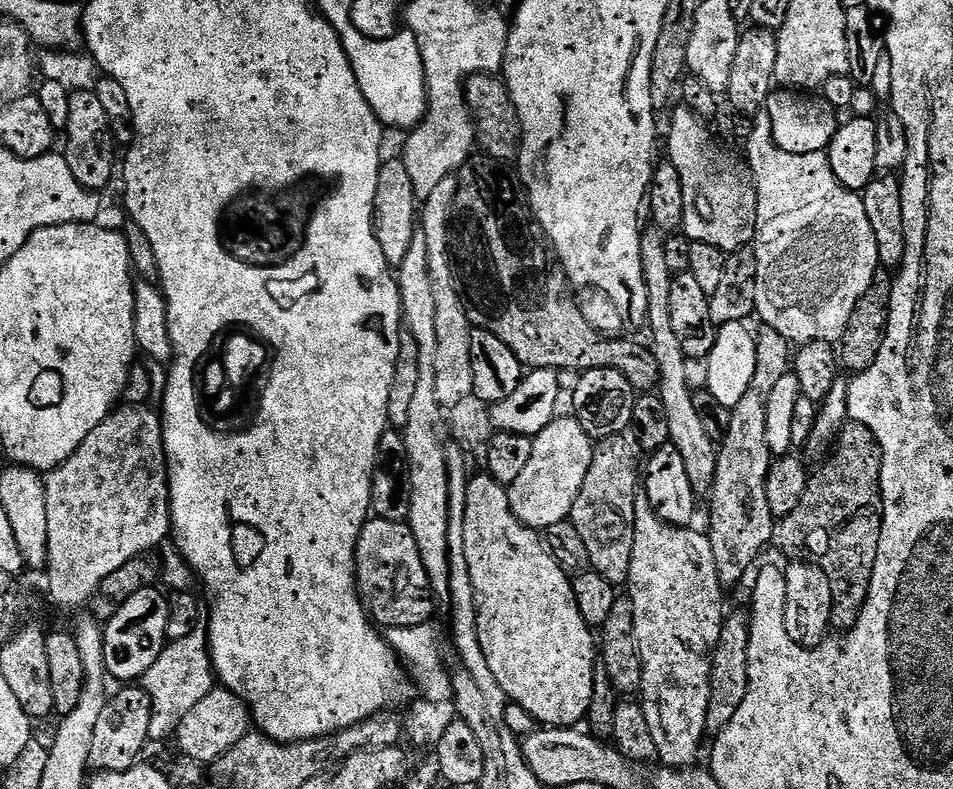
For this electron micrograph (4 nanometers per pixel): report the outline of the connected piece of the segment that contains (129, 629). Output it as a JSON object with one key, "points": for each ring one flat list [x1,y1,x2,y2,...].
{"points":[[159,587,138,590,103,625,104,666,109,677,120,682,136,682,154,666,168,640,168,596]]}

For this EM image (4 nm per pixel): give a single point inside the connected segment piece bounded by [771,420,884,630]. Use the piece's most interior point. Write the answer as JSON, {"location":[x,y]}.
{"location":[836,524]}

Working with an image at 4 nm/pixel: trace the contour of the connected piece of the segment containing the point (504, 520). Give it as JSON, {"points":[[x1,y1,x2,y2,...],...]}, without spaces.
{"points":[[489,474,473,475,468,481,464,557,476,591,476,625,482,654,486,654,494,678,498,678,498,686,502,686,511,703,530,713,537,725,549,728,579,725,590,710,594,672,598,667,598,644,593,629,582,618,578,602,574,602,569,573,548,553,541,533,528,528,511,512,507,487]]}

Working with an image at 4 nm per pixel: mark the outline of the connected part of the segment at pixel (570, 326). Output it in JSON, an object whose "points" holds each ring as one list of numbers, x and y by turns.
{"points":[[491,158,484,160,469,159,460,167,456,176,456,207,454,219,450,225,450,244,454,249,457,261,469,264,480,279,480,288,459,289,464,302,466,318,472,328,481,328,501,342,506,342,510,350,518,358,521,366,528,370,551,368,583,374,591,368,613,368,630,382,637,393,651,393,660,383,660,363,654,358,651,347,647,343,639,344,636,340,620,340,603,336,596,332,586,318,582,318,579,303,568,291,569,285,559,271,552,272,548,265,550,252,547,247,540,248,541,241,528,236,528,228,520,224,520,219,529,211,526,193,519,179,504,176,499,163]]}

